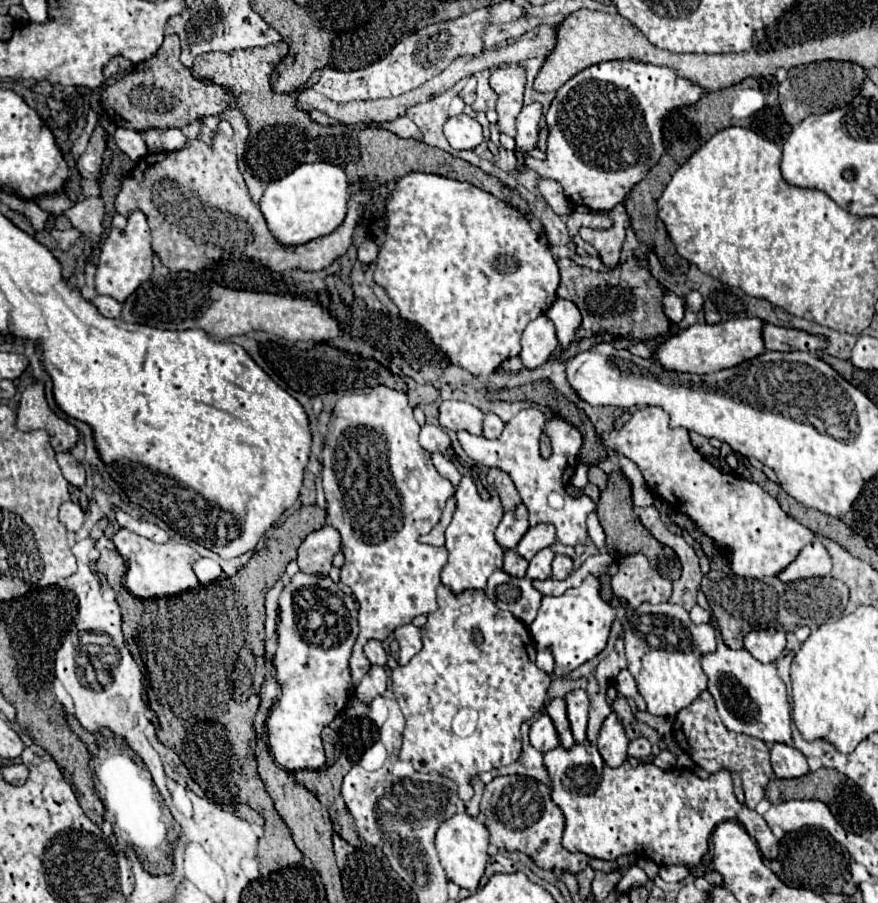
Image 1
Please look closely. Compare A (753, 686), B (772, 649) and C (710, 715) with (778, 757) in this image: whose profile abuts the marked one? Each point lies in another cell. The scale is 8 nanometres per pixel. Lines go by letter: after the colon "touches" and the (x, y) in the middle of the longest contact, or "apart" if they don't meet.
A: touches (781, 742)
B: apart
C: touches (771, 762)

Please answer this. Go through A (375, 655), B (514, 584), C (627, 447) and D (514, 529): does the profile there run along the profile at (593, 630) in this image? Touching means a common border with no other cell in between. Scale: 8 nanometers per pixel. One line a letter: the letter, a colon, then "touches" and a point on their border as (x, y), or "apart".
A: apart
B: touches (537, 612)
C: apart
D: apart

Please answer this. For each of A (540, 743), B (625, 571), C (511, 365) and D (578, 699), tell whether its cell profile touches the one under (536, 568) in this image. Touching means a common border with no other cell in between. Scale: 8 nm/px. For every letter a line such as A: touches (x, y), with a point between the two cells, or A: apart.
A: apart
B: apart
C: apart
D: apart

